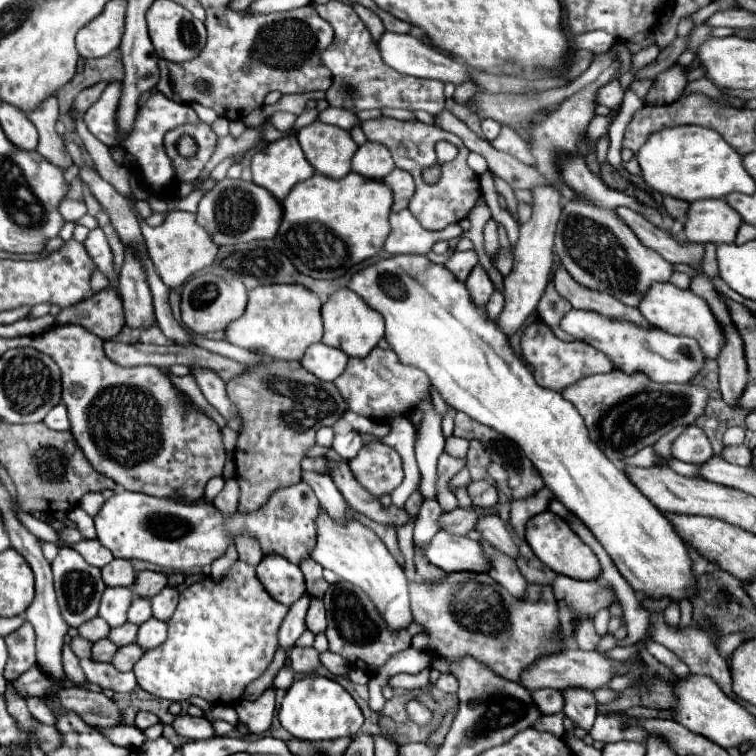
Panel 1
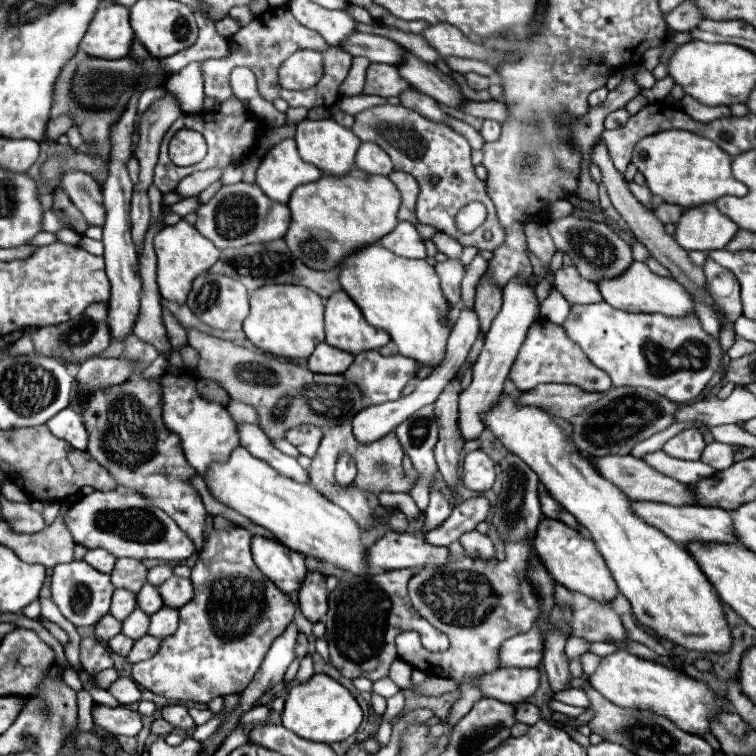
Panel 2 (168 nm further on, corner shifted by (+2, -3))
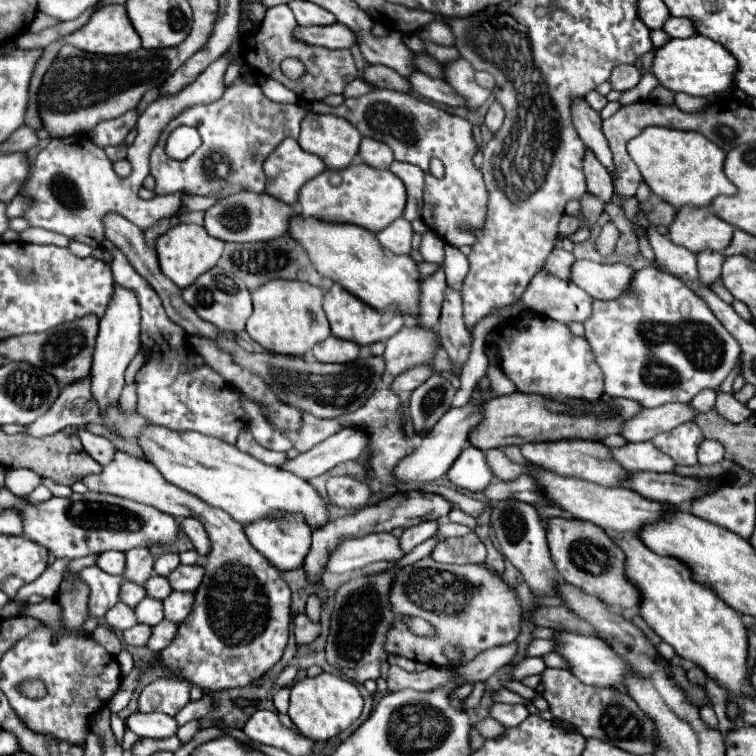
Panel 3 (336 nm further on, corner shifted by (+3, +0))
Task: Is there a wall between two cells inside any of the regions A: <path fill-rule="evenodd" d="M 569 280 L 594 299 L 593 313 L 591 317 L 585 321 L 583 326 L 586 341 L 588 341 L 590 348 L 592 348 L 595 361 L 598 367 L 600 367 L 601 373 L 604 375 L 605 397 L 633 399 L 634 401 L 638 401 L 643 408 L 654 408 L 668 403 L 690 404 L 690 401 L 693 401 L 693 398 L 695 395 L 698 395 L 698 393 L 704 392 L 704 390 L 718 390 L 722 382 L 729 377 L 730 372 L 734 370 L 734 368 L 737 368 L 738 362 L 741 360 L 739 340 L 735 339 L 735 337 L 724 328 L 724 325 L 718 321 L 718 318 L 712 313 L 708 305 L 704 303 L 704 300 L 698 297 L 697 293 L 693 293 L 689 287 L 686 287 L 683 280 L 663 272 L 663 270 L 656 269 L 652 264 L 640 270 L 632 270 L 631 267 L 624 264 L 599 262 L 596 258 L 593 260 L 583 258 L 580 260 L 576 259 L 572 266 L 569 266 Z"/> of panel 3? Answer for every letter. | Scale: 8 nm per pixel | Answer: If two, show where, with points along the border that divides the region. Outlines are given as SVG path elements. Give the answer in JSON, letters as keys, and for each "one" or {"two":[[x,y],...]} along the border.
{"A":{"two":[[635,270],[627,286],[615,298],[594,300]]}}

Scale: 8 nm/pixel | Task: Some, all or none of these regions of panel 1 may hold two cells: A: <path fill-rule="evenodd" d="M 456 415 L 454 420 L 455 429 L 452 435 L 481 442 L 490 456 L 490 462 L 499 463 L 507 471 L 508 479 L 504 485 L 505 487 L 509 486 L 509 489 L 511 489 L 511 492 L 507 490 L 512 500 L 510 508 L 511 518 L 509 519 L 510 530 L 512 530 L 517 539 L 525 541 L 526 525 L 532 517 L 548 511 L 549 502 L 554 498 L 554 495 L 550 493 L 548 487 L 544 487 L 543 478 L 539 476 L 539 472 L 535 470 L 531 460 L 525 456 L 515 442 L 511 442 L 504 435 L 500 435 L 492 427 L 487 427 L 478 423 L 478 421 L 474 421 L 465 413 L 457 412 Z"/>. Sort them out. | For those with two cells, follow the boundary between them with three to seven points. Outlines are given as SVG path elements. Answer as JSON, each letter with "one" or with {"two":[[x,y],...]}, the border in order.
{"A":{"two":[[544,487],[535,494],[512,501]]}}

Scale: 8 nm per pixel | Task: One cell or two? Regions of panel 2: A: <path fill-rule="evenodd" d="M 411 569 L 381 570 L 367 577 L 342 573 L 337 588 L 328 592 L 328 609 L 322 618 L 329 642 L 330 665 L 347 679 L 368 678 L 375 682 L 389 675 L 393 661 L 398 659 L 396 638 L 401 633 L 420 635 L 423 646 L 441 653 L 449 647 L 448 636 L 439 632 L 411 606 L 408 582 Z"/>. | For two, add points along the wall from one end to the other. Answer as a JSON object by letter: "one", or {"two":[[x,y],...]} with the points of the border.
{"A":"one"}

